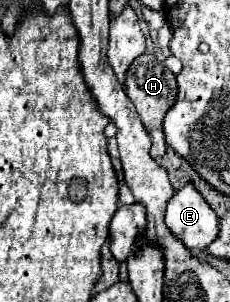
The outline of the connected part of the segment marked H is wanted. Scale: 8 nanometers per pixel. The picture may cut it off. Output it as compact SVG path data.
M156 51L152 53L144 53L140 55L128 69L126 73L126 95L130 97L130 101L134 103L146 131L152 137L152 157L160 159L166 153L166 141L164 141L164 133L162 133L162 119L166 115L166 111L174 105L174 99L178 95L178 85L176 85L176 77L174 73L162 63L162 55Z

